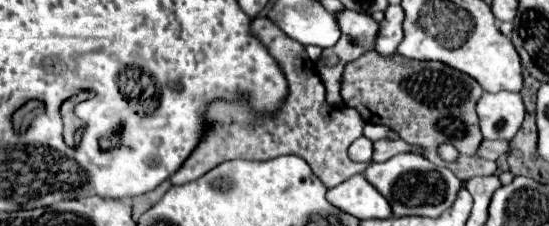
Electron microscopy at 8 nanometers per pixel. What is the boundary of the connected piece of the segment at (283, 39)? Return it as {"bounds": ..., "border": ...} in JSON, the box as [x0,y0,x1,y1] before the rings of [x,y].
{"bounds":[171,16,369,188],"border":[[[257,16],[251,24],[255,36],[267,46],[271,56],[281,64],[287,82],[289,82],[289,96],[281,108],[281,112],[275,118],[255,118],[249,114],[249,108],[241,102],[213,102],[209,108],[209,116],[213,120],[213,126],[209,128],[207,136],[201,140],[197,150],[187,158],[187,162],[171,176],[173,184],[187,184],[221,162],[227,160],[271,160],[275,156],[283,154],[295,154],[301,156],[313,172],[325,182],[327,188],[333,188],[347,178],[359,174],[369,166],[369,162],[351,162],[348,156],[349,146],[363,135],[366,122],[353,108],[344,107],[337,110],[335,106],[329,106],[325,100],[325,86],[315,74],[315,64],[309,60],[305,46],[297,40],[291,40],[285,32],[281,32],[273,22],[269,22],[267,16]]]}

